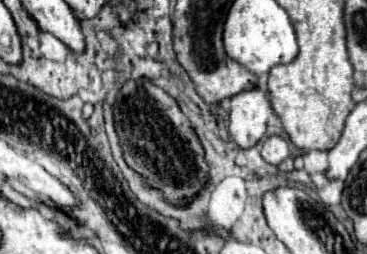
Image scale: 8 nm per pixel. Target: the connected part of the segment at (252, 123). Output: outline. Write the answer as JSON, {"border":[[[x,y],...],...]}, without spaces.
{"border":[[[251,89],[229,101],[229,135],[241,147],[249,149],[265,137],[267,119],[273,115],[267,91]]]}

